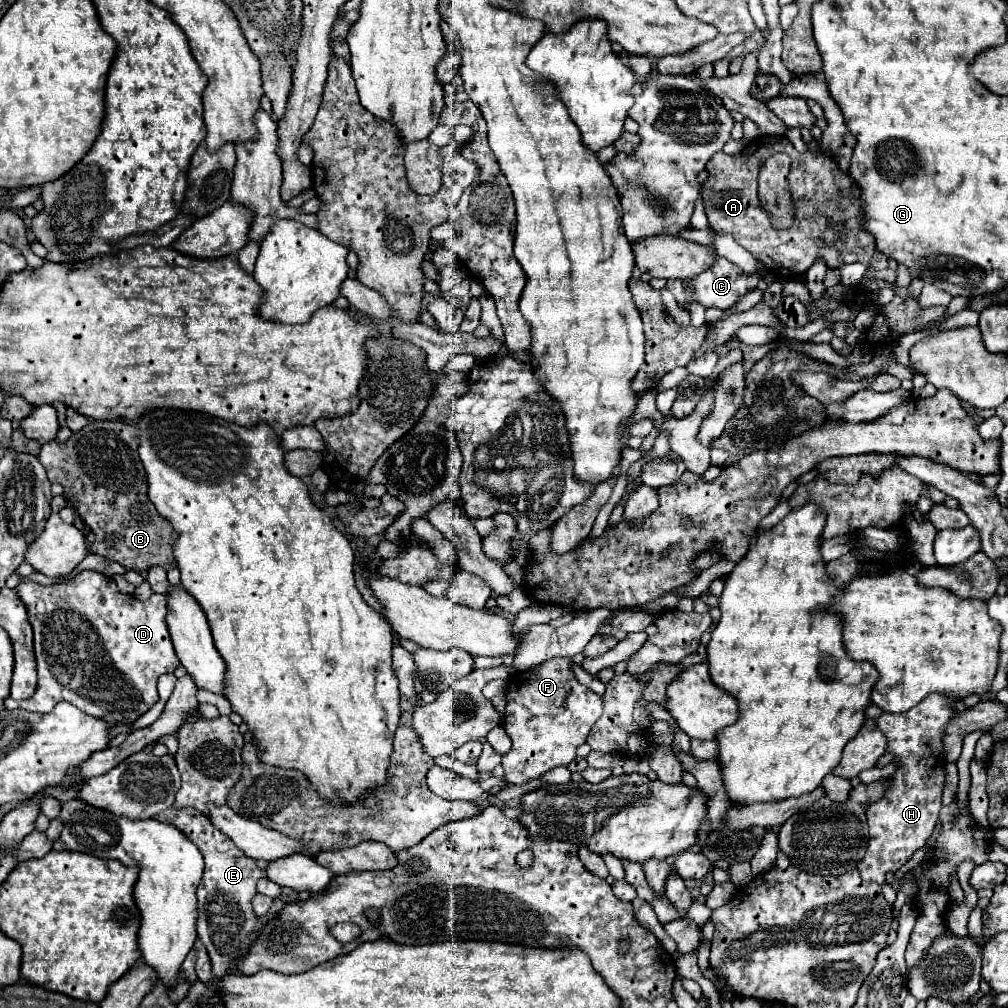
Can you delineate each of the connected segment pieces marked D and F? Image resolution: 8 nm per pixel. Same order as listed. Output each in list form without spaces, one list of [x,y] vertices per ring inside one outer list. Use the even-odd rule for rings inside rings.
[[[81,571],[75,579],[65,581],[65,583],[55,583],[55,585],[39,585],[35,581],[25,579],[25,581],[21,581],[15,587],[15,591],[21,597],[21,601],[25,603],[25,607],[27,607],[27,615],[29,615],[29,621],[31,621],[31,627],[33,627],[33,633],[35,633],[35,657],[37,657],[37,669],[39,669],[39,687],[37,687],[35,695],[25,699],[25,701],[15,701],[15,699],[7,697],[5,699],[5,707],[7,709],[27,709],[27,711],[37,711],[37,713],[49,713],[59,701],[71,701],[83,713],[101,717],[107,723],[113,723],[113,725],[115,723],[133,723],[147,709],[151,709],[155,705],[155,701],[159,699],[159,693],[157,693],[157,679],[159,679],[159,675],[173,673],[181,665],[177,655],[175,655],[175,649],[173,649],[173,643],[171,643],[171,635],[169,635],[169,627],[167,627],[167,621],[165,621],[165,617],[167,617],[167,597],[165,595],[153,593],[147,601],[139,601],[133,595],[123,595],[117,589],[117,585],[113,583],[111,577],[105,577],[103,573],[97,573],[97,571]]]
[[[555,657],[549,659],[529,671],[523,673],[515,673],[509,679],[507,685],[507,707],[505,707],[505,719],[503,719],[503,727],[507,731],[507,735],[513,741],[513,747],[509,753],[503,755],[503,769],[505,769],[505,779],[509,783],[515,785],[523,785],[529,783],[533,779],[543,777],[547,771],[561,767],[561,765],[569,765],[575,759],[575,749],[579,745],[585,743],[591,727],[595,725],[595,721],[601,717],[603,711],[603,697],[599,697],[597,693],[593,693],[591,689],[587,689],[585,685],[581,685],[575,679],[575,673],[571,671],[571,659],[565,657]]]

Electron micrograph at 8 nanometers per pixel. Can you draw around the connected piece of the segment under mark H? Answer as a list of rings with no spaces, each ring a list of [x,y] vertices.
[[[929,695],[925,701],[912,707],[905,713],[883,713],[875,723],[887,737],[887,751],[895,753],[897,763],[901,765],[893,777],[891,789],[877,803],[867,809],[869,825],[869,845],[867,853],[857,865],[865,881],[883,885],[887,871],[899,871],[911,855],[925,847],[931,837],[939,809],[941,809],[941,791],[945,785],[945,759],[941,737],[955,715],[949,707],[949,699],[943,695]]]

